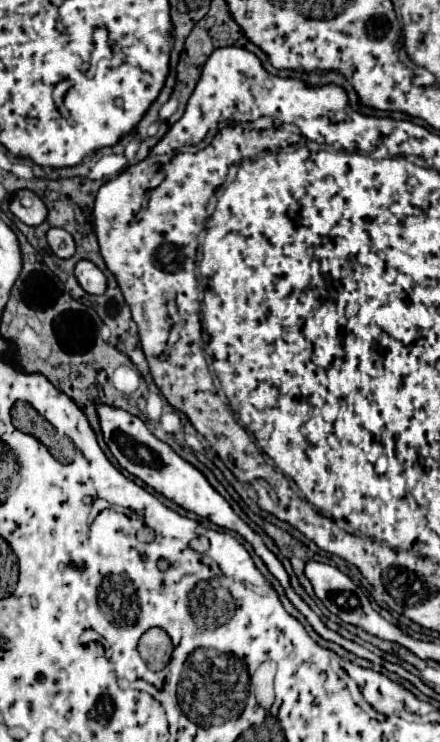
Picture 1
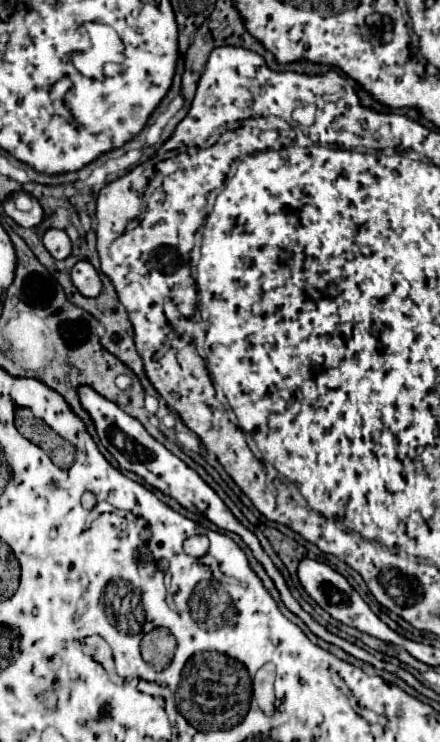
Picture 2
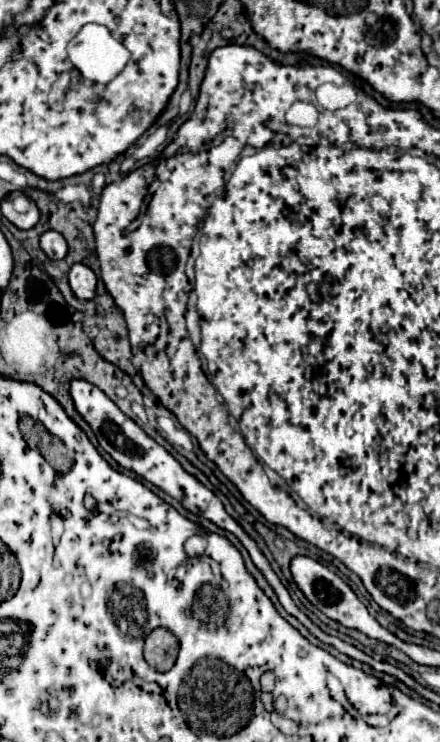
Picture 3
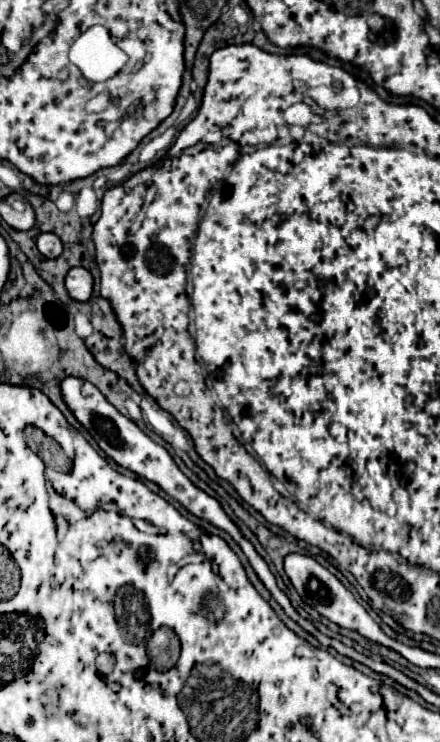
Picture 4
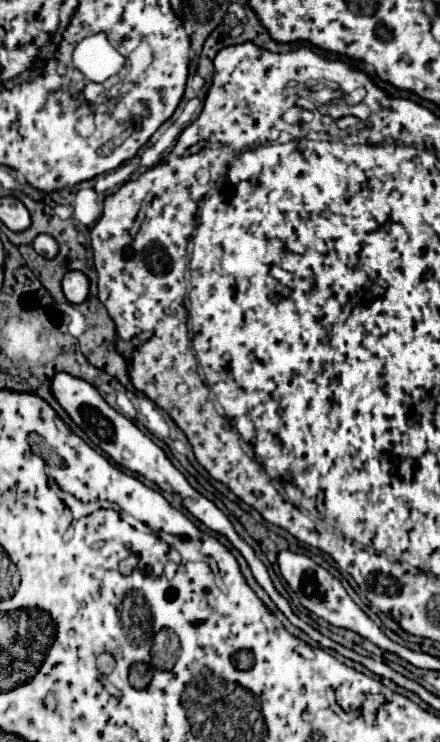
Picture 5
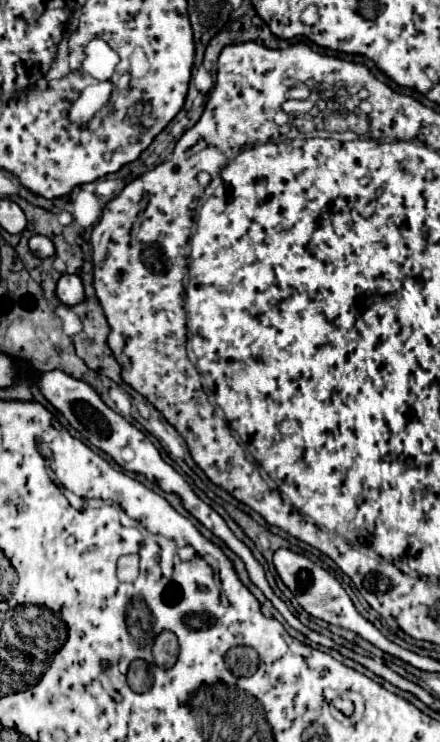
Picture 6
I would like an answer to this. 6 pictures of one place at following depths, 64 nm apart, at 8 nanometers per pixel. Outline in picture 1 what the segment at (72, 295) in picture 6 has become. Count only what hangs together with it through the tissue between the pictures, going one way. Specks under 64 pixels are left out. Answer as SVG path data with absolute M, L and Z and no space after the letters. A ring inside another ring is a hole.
M80 260L74 268L74 276L88 294L102 294L106 290L106 276L90 260Z

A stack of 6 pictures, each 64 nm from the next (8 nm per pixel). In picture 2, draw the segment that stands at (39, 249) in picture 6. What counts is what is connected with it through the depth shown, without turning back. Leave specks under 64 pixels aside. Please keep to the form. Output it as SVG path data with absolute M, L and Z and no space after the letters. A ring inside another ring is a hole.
M50 228L46 234L44 234L44 246L46 250L50 252L52 258L56 260L64 260L68 258L70 250L72 250L72 244L70 244L70 238L66 236L64 230L56 230L56 228Z

